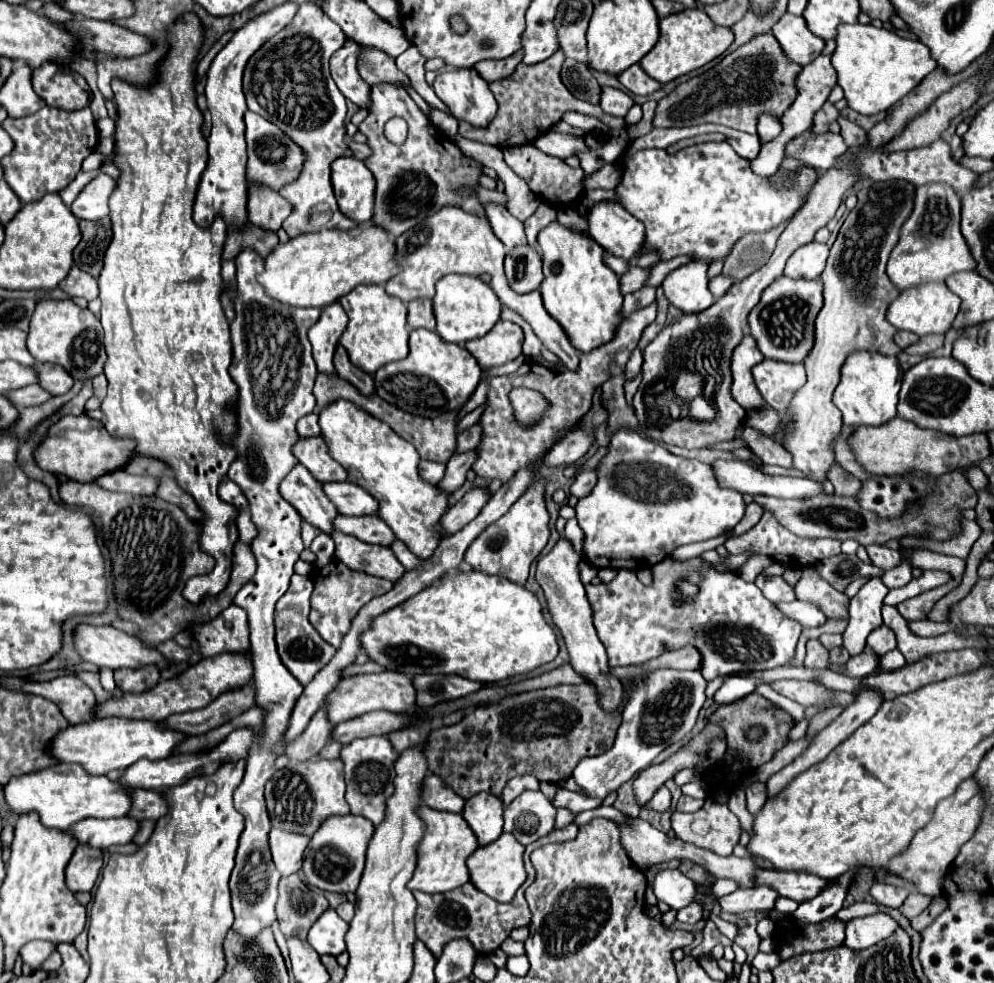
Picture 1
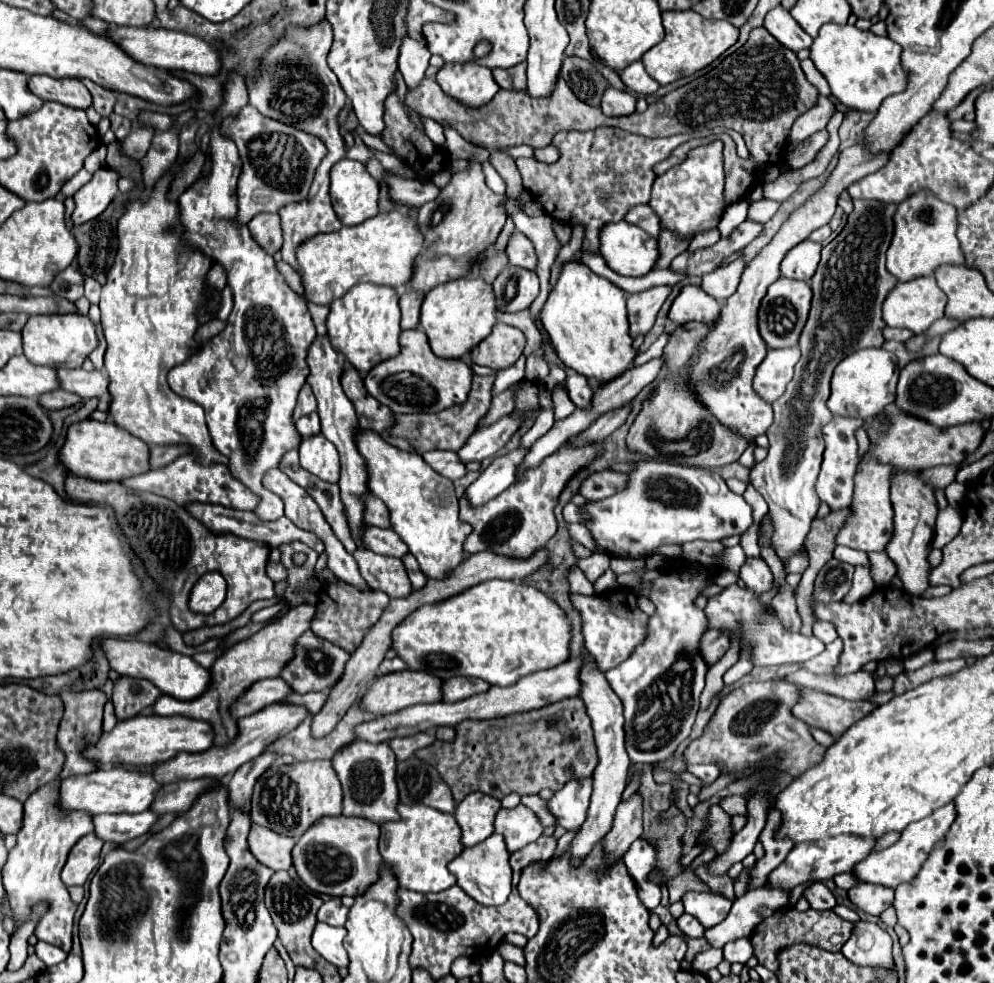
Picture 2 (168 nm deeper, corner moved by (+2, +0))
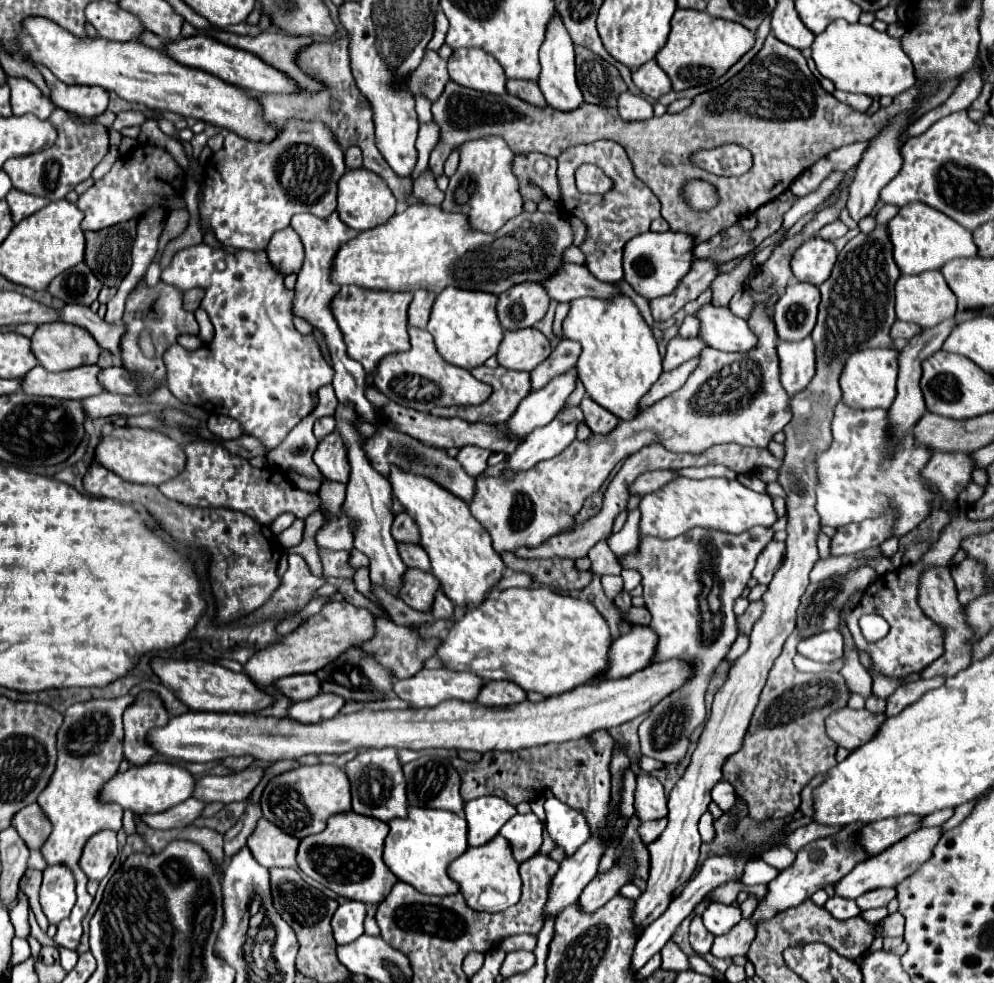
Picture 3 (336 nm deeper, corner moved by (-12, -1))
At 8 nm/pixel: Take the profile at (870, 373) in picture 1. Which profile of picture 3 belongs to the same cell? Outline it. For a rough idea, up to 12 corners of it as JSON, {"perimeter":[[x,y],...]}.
{"perimeter":[[896,349],[852,353],[842,401],[888,409],[896,397]]}

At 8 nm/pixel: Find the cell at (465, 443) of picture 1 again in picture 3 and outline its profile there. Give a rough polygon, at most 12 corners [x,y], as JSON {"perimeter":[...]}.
{"perimeter":[[564,337],[530,373],[532,389],[574,367],[580,343]]}

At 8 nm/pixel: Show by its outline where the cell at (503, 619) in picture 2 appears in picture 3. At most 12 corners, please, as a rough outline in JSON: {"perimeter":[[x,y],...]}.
{"perimeter":[[488,597],[450,627],[452,671],[554,697],[608,669],[592,603]]}

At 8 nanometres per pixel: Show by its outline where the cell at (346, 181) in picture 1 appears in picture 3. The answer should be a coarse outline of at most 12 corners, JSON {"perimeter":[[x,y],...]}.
{"perimeter":[[368,169],[338,181],[338,217],[356,231],[396,209],[388,185]]}

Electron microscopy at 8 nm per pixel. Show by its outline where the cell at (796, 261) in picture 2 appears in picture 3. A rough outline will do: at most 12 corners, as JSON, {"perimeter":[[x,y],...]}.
{"perimeter":[[812,237],[790,261],[798,281],[822,285],[836,263],[832,241]]}

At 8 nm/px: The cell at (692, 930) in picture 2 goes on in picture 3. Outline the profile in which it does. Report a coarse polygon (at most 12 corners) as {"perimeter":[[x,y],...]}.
{"perimeter":[[700,917],[690,921],[690,945],[694,953],[706,955],[714,937],[704,931]]}

